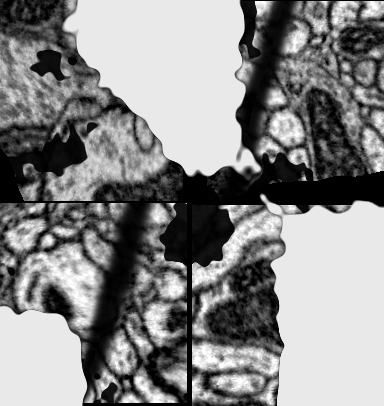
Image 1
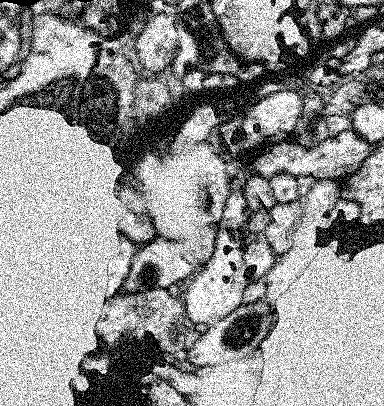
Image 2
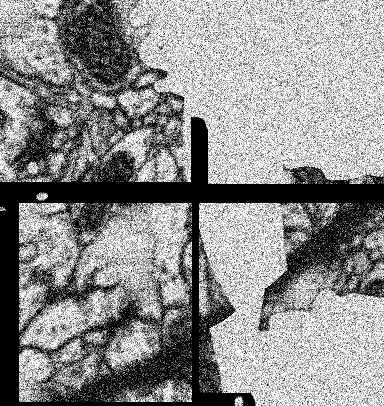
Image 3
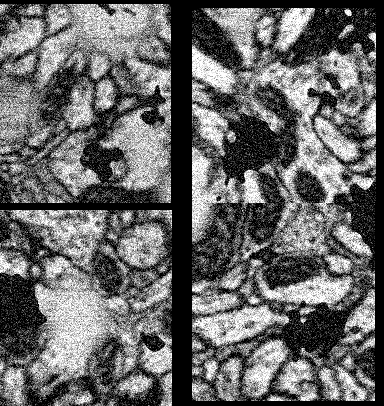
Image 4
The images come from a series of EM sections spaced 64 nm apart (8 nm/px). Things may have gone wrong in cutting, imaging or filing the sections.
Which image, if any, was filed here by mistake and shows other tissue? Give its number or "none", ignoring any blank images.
none

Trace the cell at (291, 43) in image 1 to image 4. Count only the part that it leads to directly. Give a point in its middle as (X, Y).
(64, 360)

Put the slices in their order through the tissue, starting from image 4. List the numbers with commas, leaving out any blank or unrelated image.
4, 2, 3, 1

